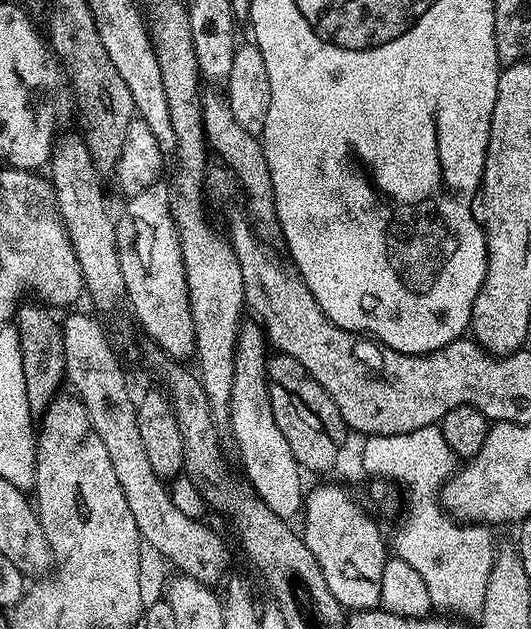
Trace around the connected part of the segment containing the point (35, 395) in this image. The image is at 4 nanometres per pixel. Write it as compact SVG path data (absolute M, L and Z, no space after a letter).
M42 303L19 304L16 314L16 328L20 339L22 366L24 367L24 387L28 395L29 416L41 419L46 408L59 396L61 385L66 381L64 367L64 335L59 318L54 318L49 308Z

